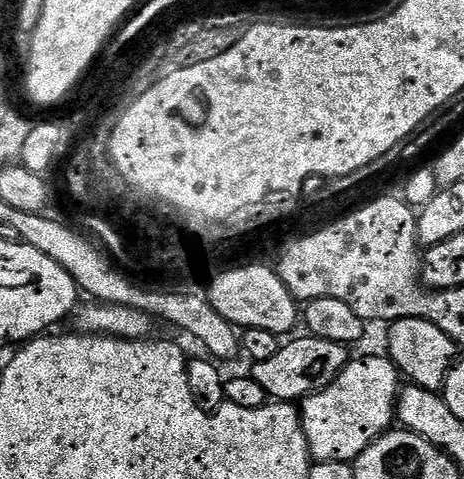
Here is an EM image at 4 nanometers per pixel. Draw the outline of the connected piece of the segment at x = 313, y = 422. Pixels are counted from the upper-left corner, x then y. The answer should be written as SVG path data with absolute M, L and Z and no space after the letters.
M375 354L368 358L352 357L329 388L302 399L303 431L315 462L354 463L369 444L392 429L397 418L401 375L390 357L382 357Z

